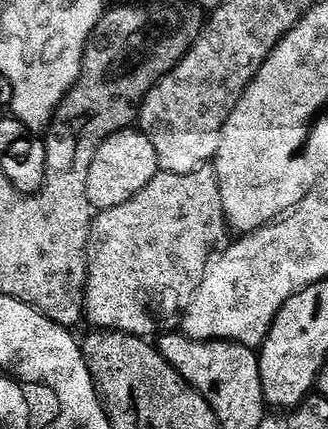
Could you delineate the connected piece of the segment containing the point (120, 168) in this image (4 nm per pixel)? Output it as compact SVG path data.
M134 126L120 130L100 145L96 158L92 158L92 166L88 166L88 202L95 210L124 206L124 202L136 198L159 171L156 149L146 135Z

